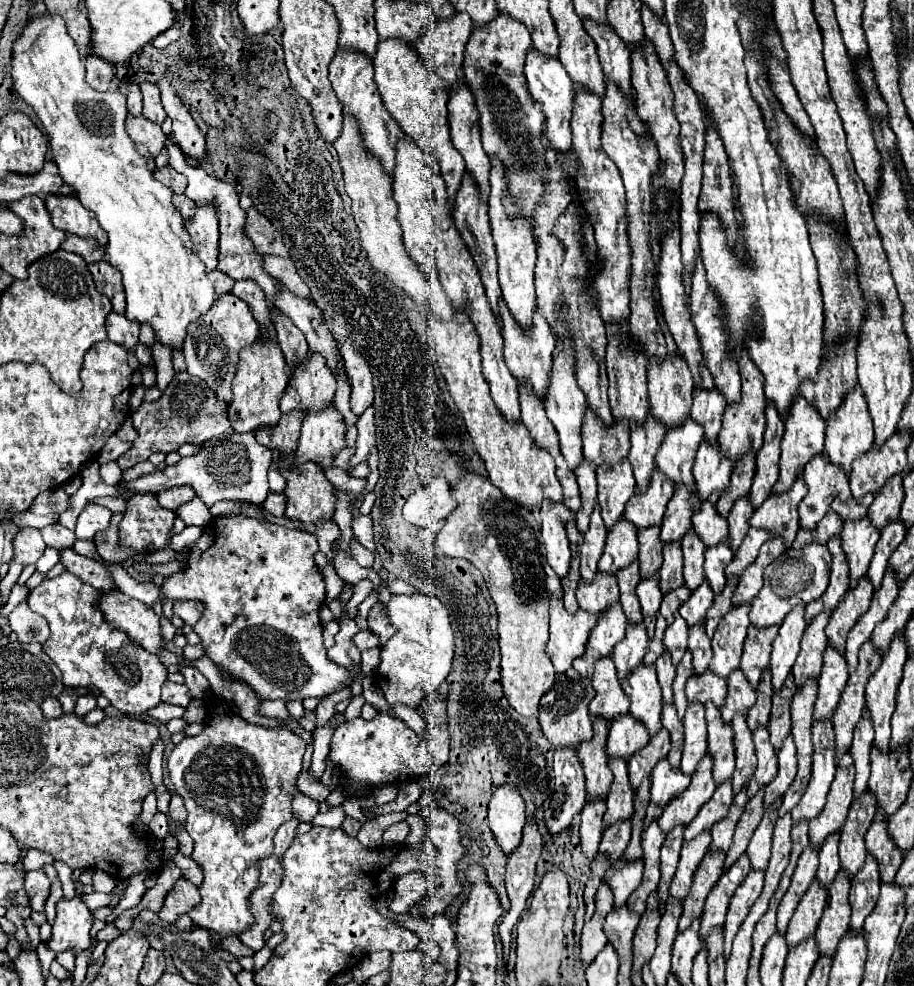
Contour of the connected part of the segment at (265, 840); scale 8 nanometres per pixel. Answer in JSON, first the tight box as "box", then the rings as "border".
{"box":[169,713,305,947],"border":[[[213,713],[211,719],[205,721],[203,731],[197,737],[185,737],[169,757],[169,775],[179,793],[185,799],[187,815],[187,833],[195,841],[193,859],[203,869],[205,881],[199,889],[201,903],[195,907],[189,917],[201,929],[213,931],[213,941],[217,947],[223,947],[223,939],[229,935],[239,937],[251,925],[255,925],[255,917],[249,911],[249,897],[259,887],[259,859],[273,849],[275,831],[293,817],[291,803],[297,795],[297,777],[303,769],[305,743],[287,727],[283,729],[267,729],[257,727],[241,719],[237,713]]]}

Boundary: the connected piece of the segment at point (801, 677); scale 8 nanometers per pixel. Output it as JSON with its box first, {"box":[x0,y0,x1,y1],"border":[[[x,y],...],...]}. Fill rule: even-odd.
{"box":[793,613,831,687],"border":[[[819,613],[805,629],[803,639],[801,639],[801,651],[799,657],[793,665],[793,675],[795,675],[795,683],[797,687],[803,685],[805,679],[809,677],[817,677],[821,663],[823,663],[823,649],[827,647],[827,635],[825,635],[825,627],[829,623],[831,613]]]}

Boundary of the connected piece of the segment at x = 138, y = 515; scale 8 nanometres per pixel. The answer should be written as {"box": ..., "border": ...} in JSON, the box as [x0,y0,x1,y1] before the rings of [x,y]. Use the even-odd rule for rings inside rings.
{"box":[119,495,175,555],"border":[[[155,495],[133,497],[127,501],[127,511],[119,525],[119,543],[133,547],[139,555],[167,549],[173,521],[175,515],[167,513]]]}

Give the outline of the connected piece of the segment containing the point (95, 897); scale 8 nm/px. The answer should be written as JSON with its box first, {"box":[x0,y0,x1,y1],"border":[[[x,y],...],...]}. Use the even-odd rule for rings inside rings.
{"box":[84,892,113,911],"border":[[[93,892],[90,895],[86,895],[84,897],[84,901],[89,908],[90,911],[94,909],[106,906],[107,903],[110,901],[110,897],[113,897],[113,893],[100,893],[100,892]]]}

